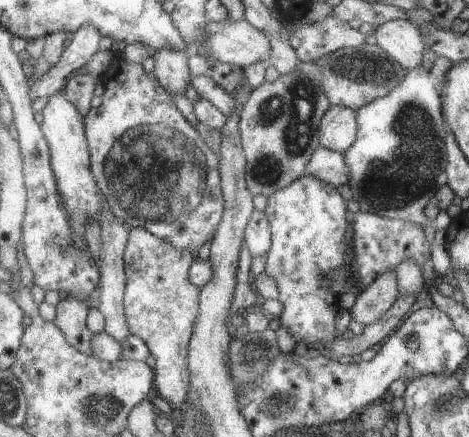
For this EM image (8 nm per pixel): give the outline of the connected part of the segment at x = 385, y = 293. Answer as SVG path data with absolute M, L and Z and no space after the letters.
M387 270L379 274L364 291L356 297L354 304L348 310L353 320L363 326L379 323L383 312L391 308L397 300L398 288L396 285L396 272Z

